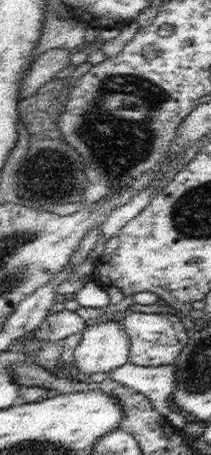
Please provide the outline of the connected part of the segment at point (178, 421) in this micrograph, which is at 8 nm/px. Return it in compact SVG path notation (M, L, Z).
M125 363L109 371L108 375L123 386L131 387L144 395L152 407L168 418L174 427L182 430L187 425L186 417L171 411L168 405L170 396L176 387L175 364L165 366L142 367L134 363Z

